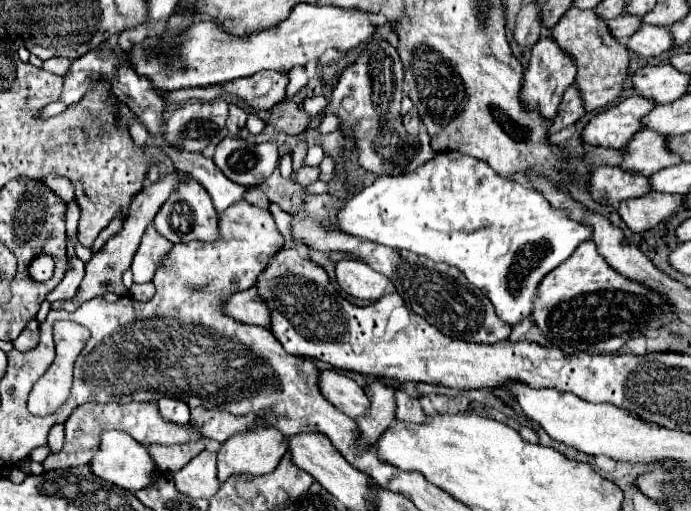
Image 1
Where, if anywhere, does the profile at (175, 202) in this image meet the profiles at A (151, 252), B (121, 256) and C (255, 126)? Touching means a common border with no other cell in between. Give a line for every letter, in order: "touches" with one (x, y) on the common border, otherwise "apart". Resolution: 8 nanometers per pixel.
A: touches (161, 234)
B: touches (169, 197)
C: apart

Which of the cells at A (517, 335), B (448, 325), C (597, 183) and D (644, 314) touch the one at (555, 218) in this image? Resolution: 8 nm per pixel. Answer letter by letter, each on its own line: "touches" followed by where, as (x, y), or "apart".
A: touches (521, 320)
B: touches (435, 261)
C: apart
D: touches (551, 271)

